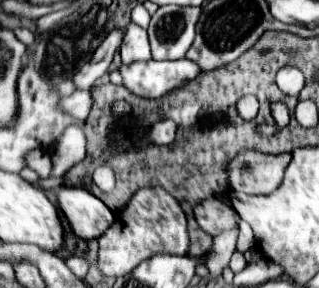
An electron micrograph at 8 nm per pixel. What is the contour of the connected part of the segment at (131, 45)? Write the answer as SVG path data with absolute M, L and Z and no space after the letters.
M130 22L124 30L120 54L122 54L124 64L136 62L136 60L150 60L152 56L150 56L150 44L148 44L146 30L138 28L138 24Z

